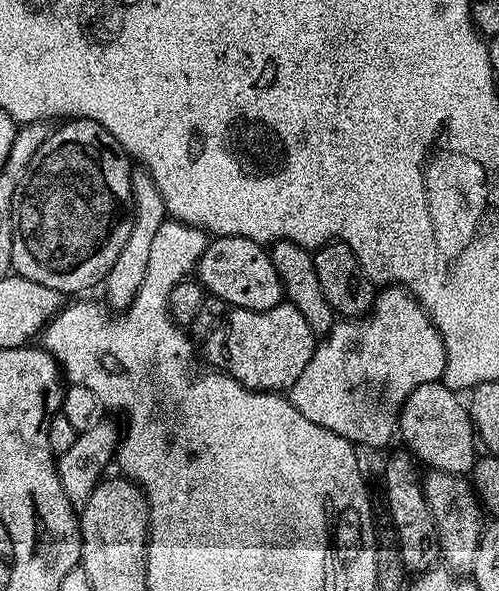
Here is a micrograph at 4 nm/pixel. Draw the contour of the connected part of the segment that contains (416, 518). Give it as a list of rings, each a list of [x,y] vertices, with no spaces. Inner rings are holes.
[[[409,452],[394,453],[386,461],[386,501],[396,535],[400,543],[400,559],[404,559],[407,574],[417,575],[439,564],[440,550],[436,535],[436,521],[428,511],[426,496],[422,490],[422,477],[414,470],[416,461]]]

